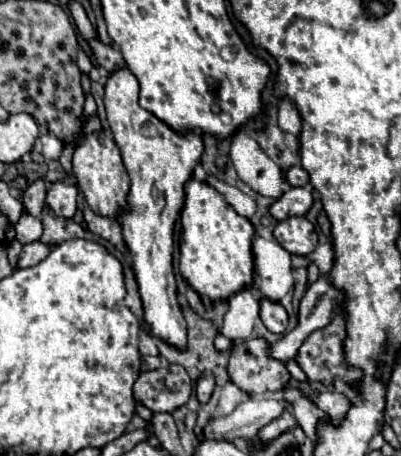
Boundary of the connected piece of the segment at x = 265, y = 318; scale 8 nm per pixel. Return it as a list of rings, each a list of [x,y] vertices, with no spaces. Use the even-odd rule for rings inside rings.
[[[262,298],[262,302],[260,302],[260,318],[272,334],[282,334],[288,326],[286,310],[278,302],[272,302],[266,298]]]

